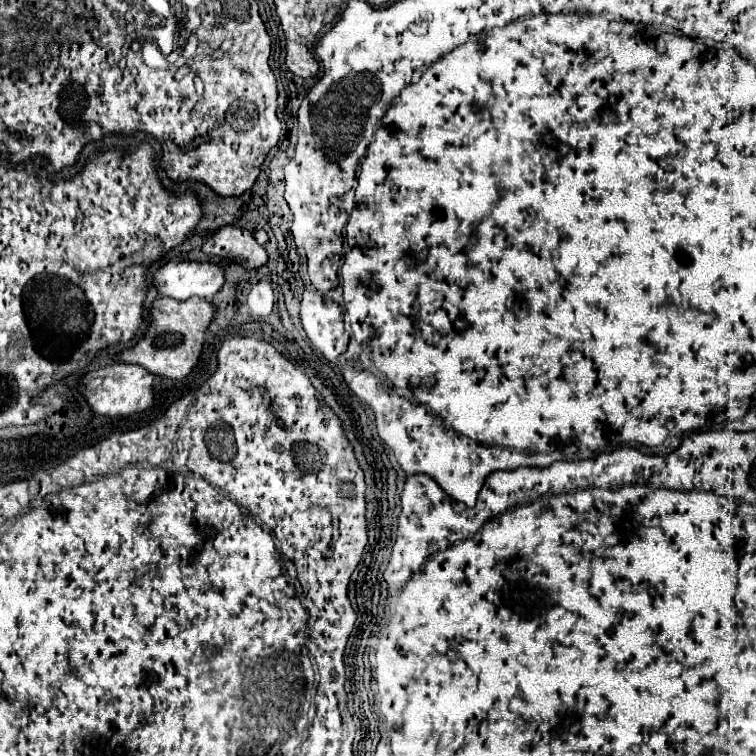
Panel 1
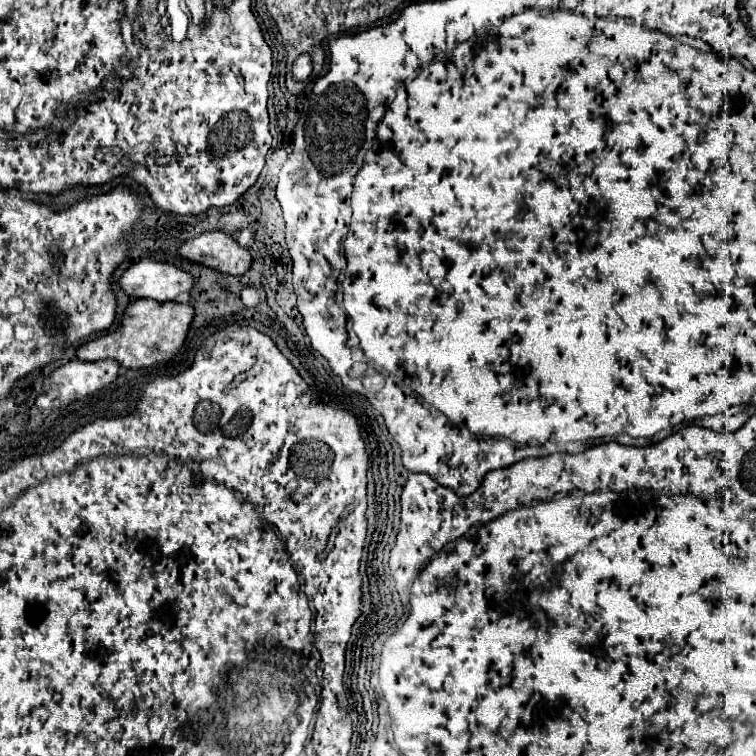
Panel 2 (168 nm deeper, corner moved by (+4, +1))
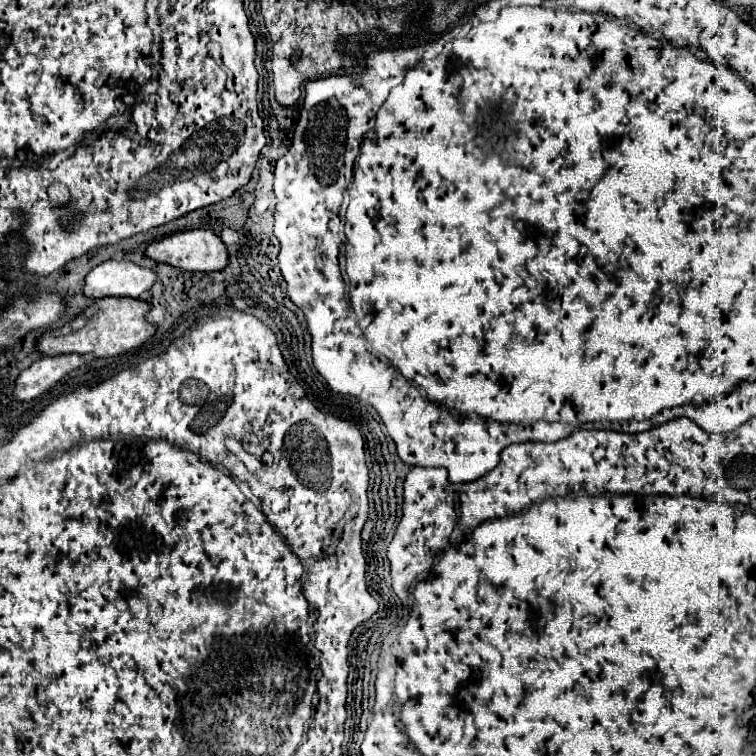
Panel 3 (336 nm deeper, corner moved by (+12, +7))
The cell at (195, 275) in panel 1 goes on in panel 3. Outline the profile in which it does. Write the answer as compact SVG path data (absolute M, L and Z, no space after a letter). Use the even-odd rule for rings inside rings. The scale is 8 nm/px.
M106 260L90 270L86 276L84 294L90 298L104 296L132 296L140 298L158 280L158 274L150 268L138 266L132 260Z

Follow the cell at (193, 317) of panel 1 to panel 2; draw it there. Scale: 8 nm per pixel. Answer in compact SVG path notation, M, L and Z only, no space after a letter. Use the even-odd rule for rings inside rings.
M150 298L132 300L122 316L122 322L116 330L98 336L76 350L80 360L106 360L112 358L124 368L150 368L162 362L168 362L184 344L188 334L188 326L194 318L194 308L188 304L174 304L174 302L156 302Z

